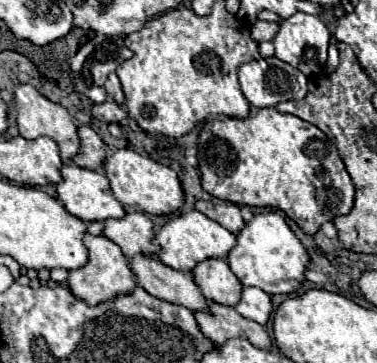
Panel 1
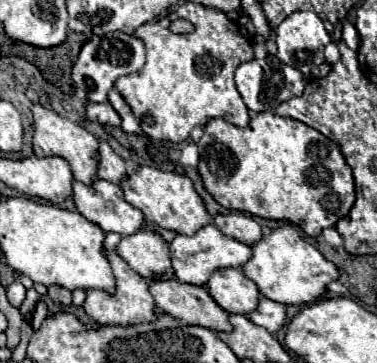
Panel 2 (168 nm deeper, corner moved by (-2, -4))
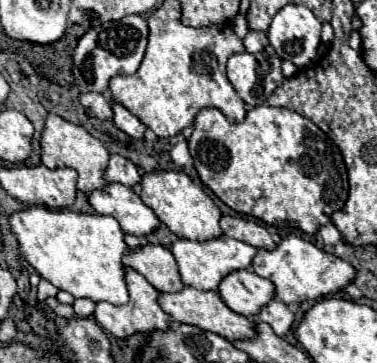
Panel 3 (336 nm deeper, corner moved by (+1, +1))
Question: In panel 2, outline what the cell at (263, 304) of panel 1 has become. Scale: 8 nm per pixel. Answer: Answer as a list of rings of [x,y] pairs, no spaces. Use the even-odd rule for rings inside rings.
[[[259,297],[259,305],[253,313],[247,315],[253,323],[265,327],[269,333],[277,333],[283,325],[285,325],[285,305],[283,303],[275,303],[267,297]]]

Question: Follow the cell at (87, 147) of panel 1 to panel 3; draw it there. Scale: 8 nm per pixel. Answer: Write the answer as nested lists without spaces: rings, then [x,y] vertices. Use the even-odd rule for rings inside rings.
[[[110,154],[110,162],[104,172],[104,180],[106,182],[120,182],[120,184],[132,188],[134,184],[140,182],[140,174],[136,172],[136,166],[130,160],[126,160],[118,154]]]

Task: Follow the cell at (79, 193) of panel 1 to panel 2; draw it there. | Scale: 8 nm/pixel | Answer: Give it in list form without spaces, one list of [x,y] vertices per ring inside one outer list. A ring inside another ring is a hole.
[[[99,179],[91,187],[75,181],[73,201],[83,217],[97,223],[107,233],[115,231],[121,235],[133,235],[145,223],[143,213],[125,201],[121,187],[109,181]]]

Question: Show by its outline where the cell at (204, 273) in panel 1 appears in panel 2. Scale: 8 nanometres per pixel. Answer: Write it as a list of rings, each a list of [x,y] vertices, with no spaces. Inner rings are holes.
[[[219,269],[211,275],[207,283],[209,295],[223,307],[227,313],[249,315],[259,303],[259,289],[257,285],[243,275],[239,269]]]

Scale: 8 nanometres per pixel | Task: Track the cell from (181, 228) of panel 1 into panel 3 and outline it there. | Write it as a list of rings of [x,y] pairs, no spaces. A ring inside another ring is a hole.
[[[218,236],[218,238],[212,238],[212,240],[204,240],[204,242],[178,238],[172,244],[170,250],[172,250],[172,254],[174,254],[176,262],[178,262],[182,282],[186,286],[194,286],[198,290],[216,290],[220,280],[228,272],[240,270],[240,268],[248,268],[252,258],[254,258],[254,254],[256,254],[254,246],[250,246],[246,242],[240,242],[240,240],[234,240],[234,238],[228,238],[228,236]]]

